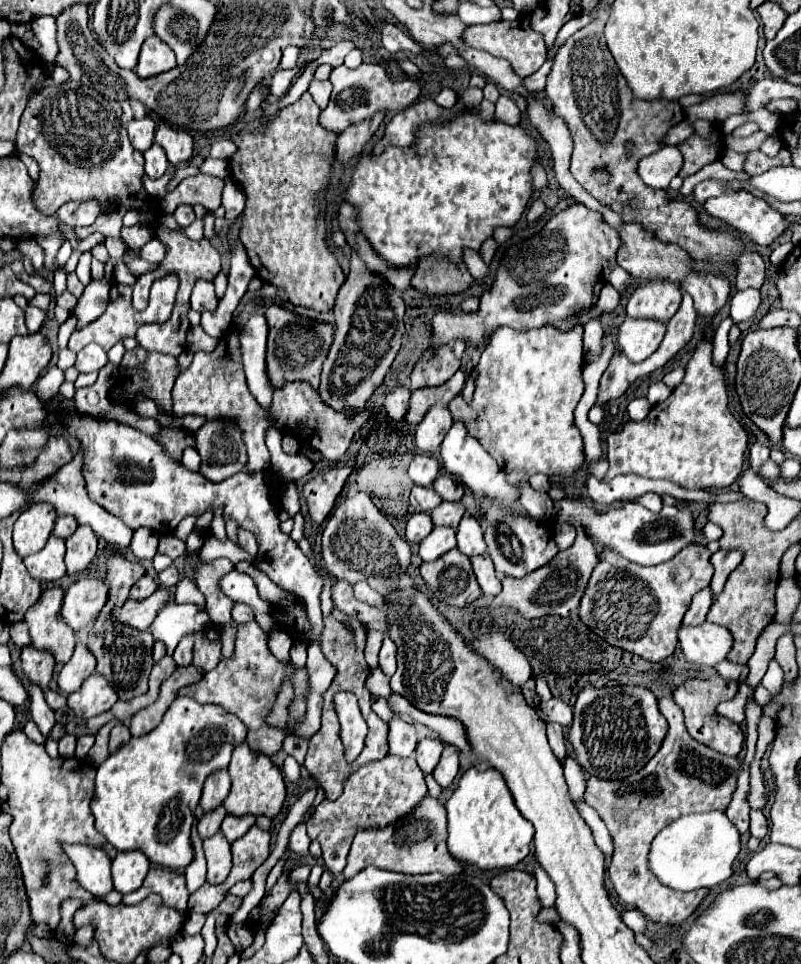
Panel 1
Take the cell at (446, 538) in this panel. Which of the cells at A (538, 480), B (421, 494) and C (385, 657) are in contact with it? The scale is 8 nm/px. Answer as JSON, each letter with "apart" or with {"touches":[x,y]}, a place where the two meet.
{"A":"apart","B":"apart","C":"apart"}

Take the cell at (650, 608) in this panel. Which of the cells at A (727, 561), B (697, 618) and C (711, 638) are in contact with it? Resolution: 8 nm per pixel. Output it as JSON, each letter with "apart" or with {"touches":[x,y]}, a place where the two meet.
{"A":{"touches":[713,569]},"B":{"touches":[690,602]},"C":{"touches":[677,635]}}

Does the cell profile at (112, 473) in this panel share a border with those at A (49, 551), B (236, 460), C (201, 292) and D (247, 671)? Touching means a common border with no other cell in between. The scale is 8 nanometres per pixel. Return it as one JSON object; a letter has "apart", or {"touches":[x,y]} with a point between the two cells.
{"A":"apart","B":{"touches":[219,481]},"C":"apart","D":{"touches":[306,698]}}

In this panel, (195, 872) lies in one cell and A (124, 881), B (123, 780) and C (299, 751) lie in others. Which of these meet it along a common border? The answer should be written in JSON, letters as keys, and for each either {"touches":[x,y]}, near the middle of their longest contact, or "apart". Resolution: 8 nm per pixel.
{"A":"apart","B":{"touches":[191,844]},"C":"apart"}

